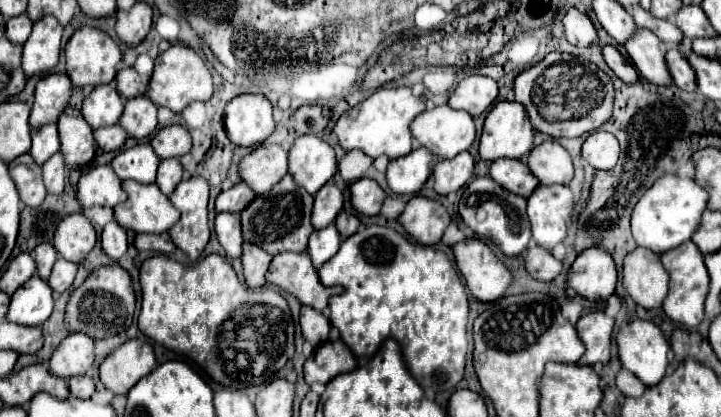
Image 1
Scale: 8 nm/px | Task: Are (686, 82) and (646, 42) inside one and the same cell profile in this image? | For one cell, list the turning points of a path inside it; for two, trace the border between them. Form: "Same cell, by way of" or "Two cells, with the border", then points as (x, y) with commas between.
Two cells, with the border (669, 47), (667, 54), (665, 55), (665, 61), (668, 69), (668, 74), (671, 78), (671, 87)

